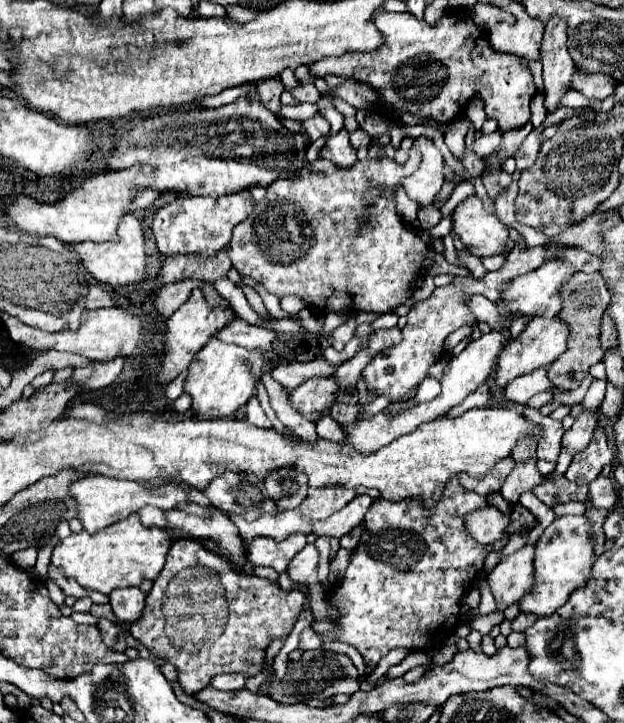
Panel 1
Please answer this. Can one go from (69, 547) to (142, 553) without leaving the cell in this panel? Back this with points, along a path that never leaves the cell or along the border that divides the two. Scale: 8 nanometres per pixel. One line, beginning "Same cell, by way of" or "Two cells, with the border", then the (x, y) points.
Same cell, by way of (105, 551)

